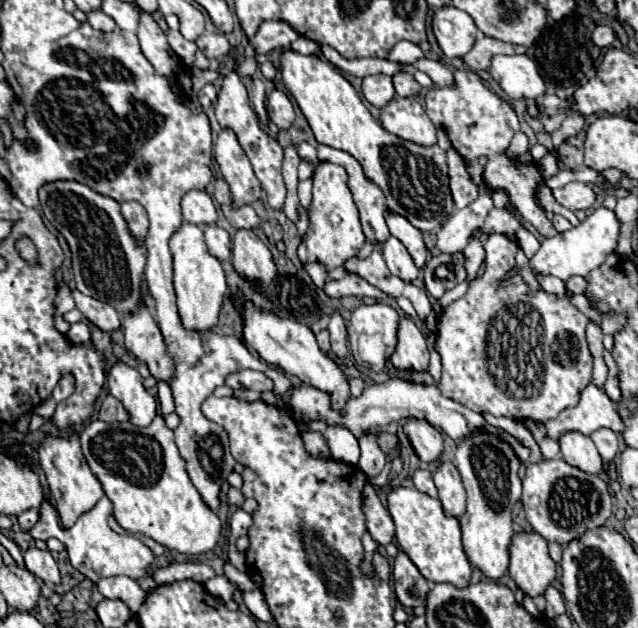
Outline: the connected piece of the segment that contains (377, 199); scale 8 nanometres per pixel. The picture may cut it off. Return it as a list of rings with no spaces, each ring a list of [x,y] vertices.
[[[319,145],[317,157],[319,157],[319,161],[329,161],[329,163],[341,165],[347,171],[347,175],[349,175],[347,183],[351,187],[353,201],[361,213],[363,233],[369,241],[383,243],[389,237],[389,231],[387,231],[387,223],[385,223],[385,197],[383,197],[381,189],[365,179],[363,169],[359,167],[359,161],[355,157],[351,157],[349,153],[327,147],[327,145]]]

